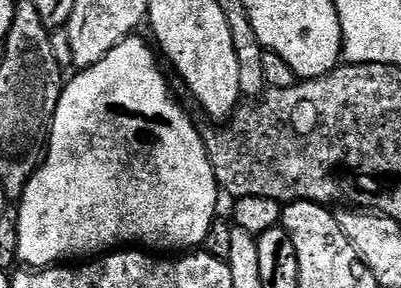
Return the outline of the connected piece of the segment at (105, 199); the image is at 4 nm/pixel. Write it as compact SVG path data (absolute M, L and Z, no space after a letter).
M139 35L128 36L114 50L106 54L94 66L81 68L75 74L76 77L69 79L64 85L58 110L54 114L52 123L52 133L48 136L48 147L46 155L39 168L30 178L23 196L18 201L18 260L21 265L32 270L41 268L51 268L63 265L65 262L76 262L81 258L96 258L101 254L108 254L113 251L119 240L133 240L133 245L144 250L160 250L156 248L180 248L176 250L196 250L201 247L210 230L213 220L217 219L216 203L222 197L221 189L216 182L216 175L210 166L208 152L204 148L204 137L201 129L196 129L192 125L190 117L184 113L184 108L172 97L172 92L168 89L168 80L160 73L160 64L156 61L157 53L153 45L147 44L144 40L139 40Z

